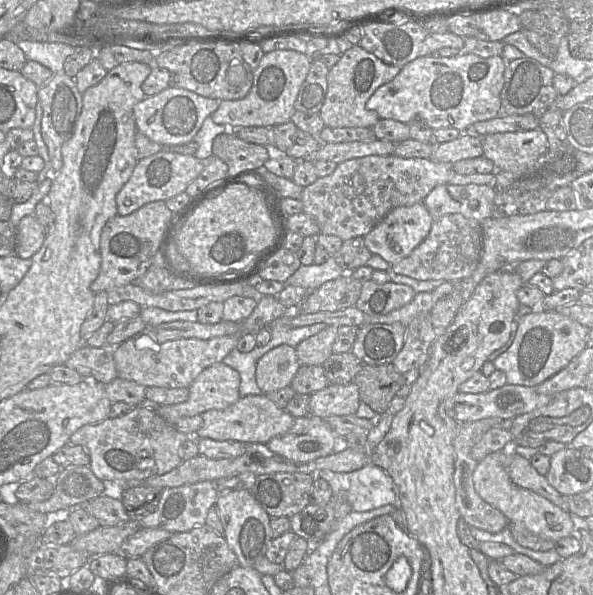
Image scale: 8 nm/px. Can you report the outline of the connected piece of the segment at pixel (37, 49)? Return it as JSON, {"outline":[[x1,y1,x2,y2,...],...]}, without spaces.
{"outline":[[20,40,17,45,24,52,27,60,46,66,53,74,64,72,64,61,75,49,75,47,58,42]]}

